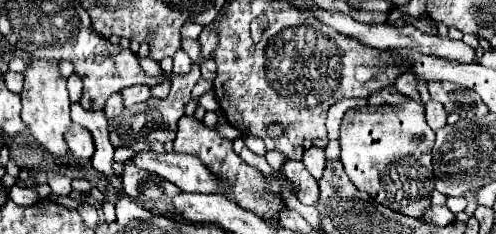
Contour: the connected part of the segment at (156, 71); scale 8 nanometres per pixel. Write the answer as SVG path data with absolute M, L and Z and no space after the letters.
M139 57L139 63L141 63L141 67L143 67L143 71L145 71L147 75L155 75L155 77L163 75L163 71L161 71L161 67L159 67L157 61L153 61L153 59L149 59L149 57Z

